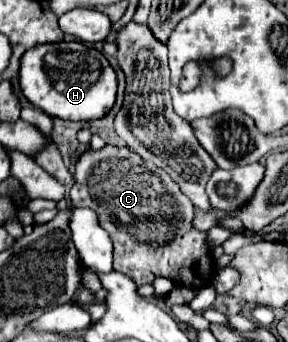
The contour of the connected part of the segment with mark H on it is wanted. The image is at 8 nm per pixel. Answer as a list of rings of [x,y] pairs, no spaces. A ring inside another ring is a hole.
[[[60,41],[32,47],[20,59],[20,89],[24,97],[50,117],[92,121],[104,117],[116,101],[116,73],[108,59],[80,41]]]

